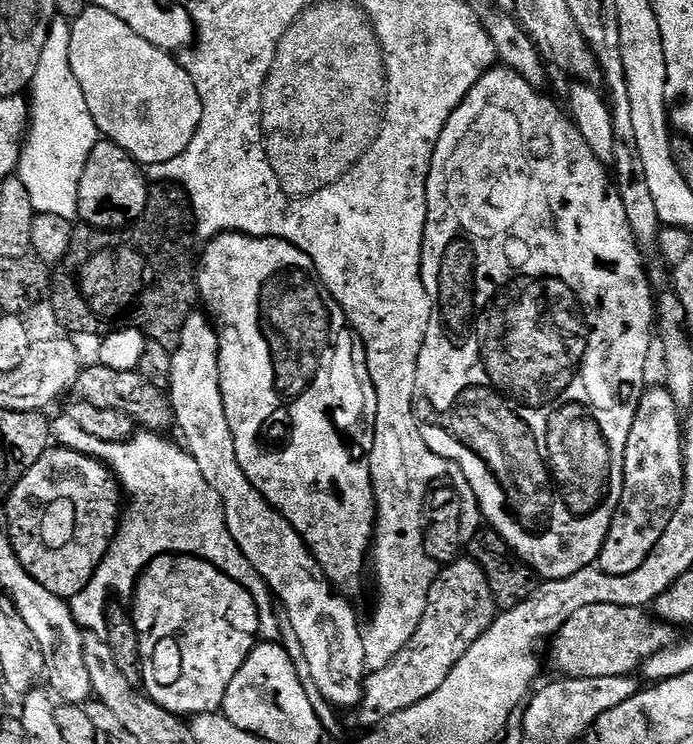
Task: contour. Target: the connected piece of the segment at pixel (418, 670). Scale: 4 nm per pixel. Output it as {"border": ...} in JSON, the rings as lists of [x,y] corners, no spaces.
{"border":[[[457,558],[443,565],[430,586],[426,614],[422,614],[422,622],[418,622],[414,638],[410,638],[397,659],[391,660],[382,670],[367,673],[364,694],[358,705],[361,722],[372,724],[368,726],[380,726],[399,717],[400,712],[424,698],[429,698],[497,615],[490,582],[486,582],[486,574],[482,574],[482,566],[478,566],[478,562]]]}

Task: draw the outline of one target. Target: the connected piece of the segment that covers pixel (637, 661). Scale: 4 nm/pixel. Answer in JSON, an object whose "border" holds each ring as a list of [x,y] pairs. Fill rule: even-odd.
{"border":[[[590,605],[575,611],[550,640],[557,673],[578,678],[632,676],[654,654],[677,643],[677,629],[643,607]],[[649,612],[649,613],[648,613]]]}

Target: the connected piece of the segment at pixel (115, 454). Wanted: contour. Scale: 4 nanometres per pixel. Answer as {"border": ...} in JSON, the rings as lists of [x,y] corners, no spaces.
{"border":[[[64,426],[61,430],[61,445],[99,460],[119,480],[126,497],[120,527],[116,529],[107,554],[94,570],[88,585],[71,597],[72,616],[85,633],[105,637],[110,601],[113,597],[122,598],[118,596],[131,597],[150,561],[159,556],[195,556],[198,560],[207,560],[251,594],[260,619],[260,636],[268,642],[279,641],[280,616],[274,597],[246,554],[242,554],[238,542],[234,542],[214,486],[206,482],[202,470],[198,470],[198,462],[194,462],[190,453],[179,443],[171,444],[164,439],[168,438],[140,430],[127,440],[102,442],[102,438],[90,438],[90,434],[71,426]]]}

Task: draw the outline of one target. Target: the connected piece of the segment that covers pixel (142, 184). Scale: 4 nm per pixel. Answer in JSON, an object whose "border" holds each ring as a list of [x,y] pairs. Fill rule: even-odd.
{"border":[[[101,138],[97,140],[94,150],[90,150],[90,158],[82,170],[76,203],[79,219],[89,228],[101,230],[127,228],[144,212],[149,187],[149,181],[141,165],[117,144]]]}

